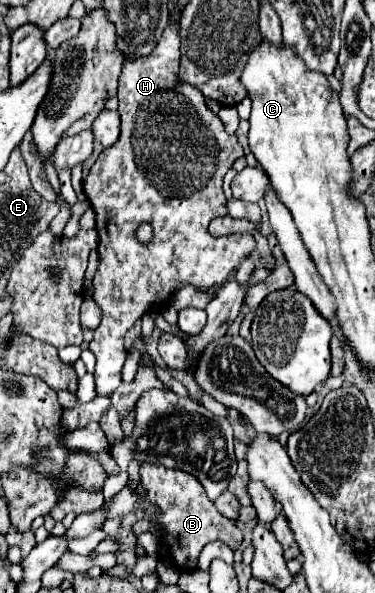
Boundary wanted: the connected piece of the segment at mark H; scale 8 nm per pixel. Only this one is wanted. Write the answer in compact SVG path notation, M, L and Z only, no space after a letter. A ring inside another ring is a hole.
M168 20L168 26L150 56L128 58L122 66L118 100L120 100L120 138L114 146L106 148L94 162L88 178L84 180L84 194L88 184L88 200L96 212L96 230L100 236L98 254L100 264L94 276L94 302L102 310L102 320L94 330L90 350L96 354L96 390L98 396L110 396L122 382L122 366L126 360L124 334L148 310L164 308L170 294L182 284L194 284L198 290L220 286L256 250L252 234L234 234L214 238L208 232L210 220L226 216L227 199L222 192L222 178L232 168L234 160L244 156L236 134L226 134L218 114L206 106L206 98L196 86L178 80L180 70L180 22ZM140 224L152 224L152 240L140 242L136 230Z

